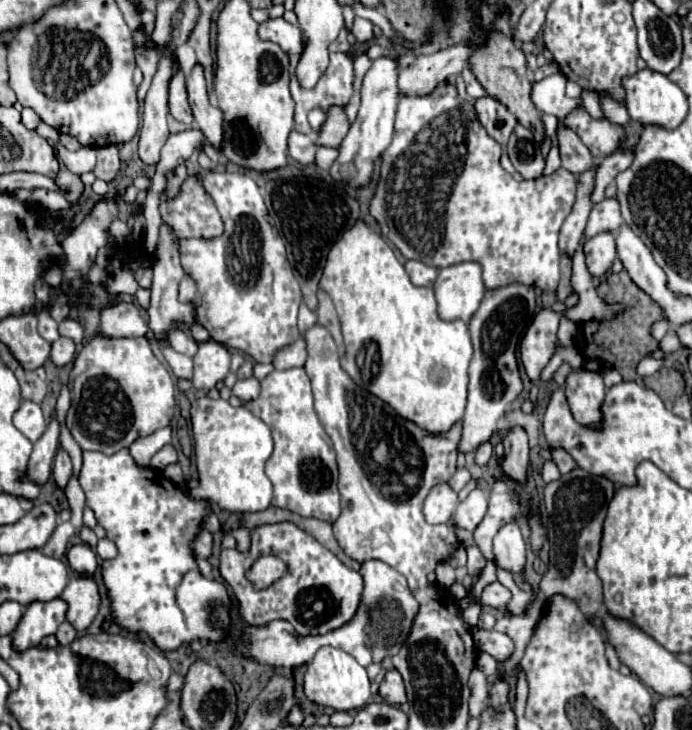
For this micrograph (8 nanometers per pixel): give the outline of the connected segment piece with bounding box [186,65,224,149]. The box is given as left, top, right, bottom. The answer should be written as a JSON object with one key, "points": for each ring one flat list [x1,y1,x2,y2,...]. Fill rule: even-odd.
{"points":[[196,65,192,69,192,73,188,75,186,87,188,87,188,97,190,97,190,107,194,113,196,127,206,135,208,143,212,143,216,149,220,149,222,137,224,137,224,129,222,129,224,115,220,109,212,107,208,101,206,81,204,81,204,73,202,73,200,65]]}

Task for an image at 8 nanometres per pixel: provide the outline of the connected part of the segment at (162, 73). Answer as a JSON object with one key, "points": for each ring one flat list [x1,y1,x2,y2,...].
{"points":[[162,55,142,109,138,155,144,165,156,165,156,161,160,159,160,151,170,135,166,117,168,117,168,81,172,73,174,73,174,59]]}

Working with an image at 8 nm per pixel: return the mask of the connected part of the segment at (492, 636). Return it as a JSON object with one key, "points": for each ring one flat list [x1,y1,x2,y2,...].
{"points":[[478,631,474,635,474,643,478,649,490,653,498,665,508,661,514,653,514,641,506,635,506,633,498,633,498,631]]}

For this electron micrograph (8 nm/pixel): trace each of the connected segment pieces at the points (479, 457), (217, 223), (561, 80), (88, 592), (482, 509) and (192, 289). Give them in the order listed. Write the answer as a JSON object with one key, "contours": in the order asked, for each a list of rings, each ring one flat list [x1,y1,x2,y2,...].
{"contours":[[[484,443,484,445,480,445,480,447,476,449,476,455,474,455,474,461,476,461,476,465,484,467,484,465,490,461,492,453,494,453,494,447,492,447,490,443]],[[190,175,182,183,180,193,176,197,168,197,168,193,162,191,162,195,160,195,160,217,162,217,164,225,172,227,174,237,178,241,188,239,188,237,218,237,224,231,224,225,222,225,220,215,212,203,212,197,204,189,198,175]],[[550,75,544,77,542,81,532,81,532,103,542,111,550,113,554,117,564,119,572,109,580,107,580,99,568,99,564,93,566,87,566,77,564,75]],[[76,577,66,585,60,599,66,601,66,605,68,605,66,621,78,633,88,629,88,625,96,617,98,605,100,605,100,595,98,595,96,583,90,577]],[[476,487,474,491,470,491,470,495,458,503,456,511,454,511,454,523,462,529,468,529,468,531,474,531,476,525,484,519,484,513,486,513,486,507,488,507,488,497,486,497,486,491]],[[184,275,184,281,180,285,180,295,178,297,184,303,192,303,194,301,194,295,196,295,196,283,188,275]]]}

